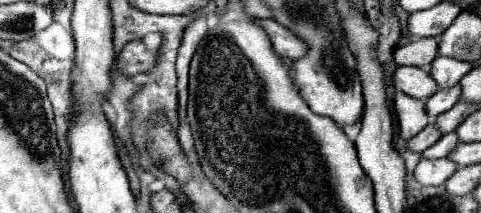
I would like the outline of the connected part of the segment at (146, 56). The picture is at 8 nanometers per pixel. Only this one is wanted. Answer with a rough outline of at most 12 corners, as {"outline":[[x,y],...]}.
{"outline":[[131,41],[117,55],[127,77],[147,73],[157,51]]}

